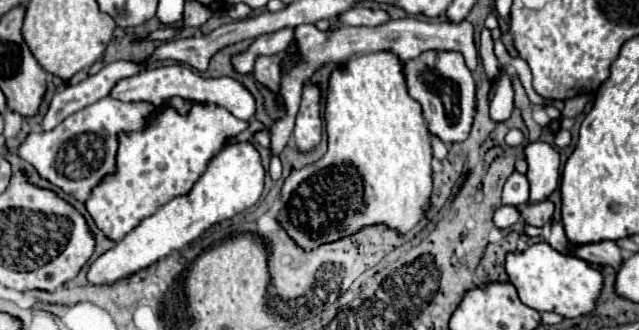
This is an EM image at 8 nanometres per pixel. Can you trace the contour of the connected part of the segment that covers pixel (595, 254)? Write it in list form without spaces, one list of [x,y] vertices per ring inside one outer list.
[[[602,241],[602,243],[594,243],[594,245],[582,245],[582,247],[568,245],[568,247],[570,247],[570,251],[574,251],[584,261],[610,265],[614,269],[620,269],[620,265],[622,265],[620,247],[616,243],[612,243],[612,241]]]

